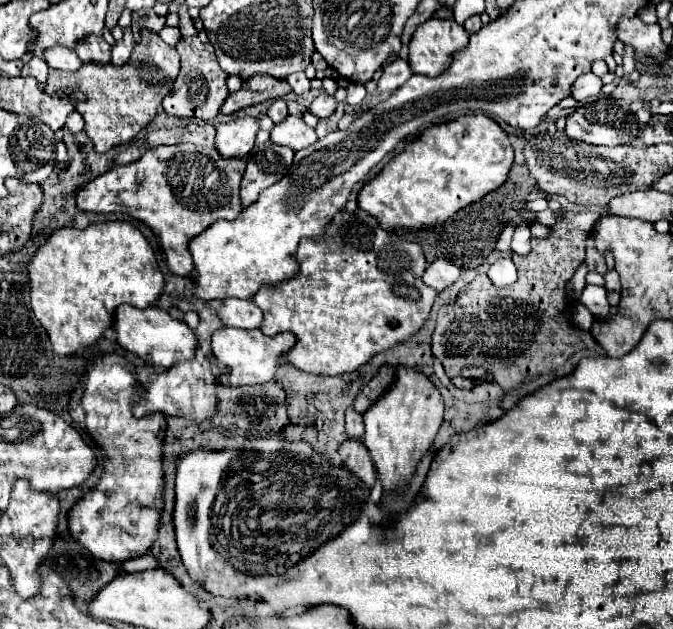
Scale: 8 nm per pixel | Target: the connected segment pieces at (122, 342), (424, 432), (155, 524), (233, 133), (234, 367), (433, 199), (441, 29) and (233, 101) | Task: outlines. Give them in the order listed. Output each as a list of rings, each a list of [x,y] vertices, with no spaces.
[[[117,306],[115,310],[115,318],[113,318],[113,326],[115,336],[117,336],[117,344],[121,348],[125,348],[131,354],[137,354],[139,358],[157,364],[161,368],[167,368],[175,362],[183,362],[195,356],[195,348],[197,348],[197,338],[193,334],[193,330],[181,322],[175,320],[169,312],[157,308],[157,306],[149,306],[149,308],[135,308],[135,306]]]
[[[397,366],[393,386],[389,386],[389,390],[385,390],[385,394],[381,394],[381,398],[363,414],[363,420],[363,442],[383,480],[383,488],[393,490],[407,484],[417,462],[435,440],[443,422],[443,398],[429,376],[411,366]]]
[[[97,354],[89,358],[85,382],[69,396],[69,414],[79,428],[85,428],[103,450],[103,474],[77,504],[69,510],[71,540],[85,546],[97,560],[121,562],[143,556],[155,542],[163,508],[161,440],[165,432],[163,414],[135,418],[131,412],[137,380],[119,354]]]
[[[245,116],[219,124],[215,134],[215,148],[223,158],[243,158],[255,148],[255,134],[259,130],[257,118]]]
[[[219,328],[213,334],[211,350],[219,364],[227,368],[225,374],[219,376],[219,384],[223,386],[255,386],[273,378],[275,366],[281,360],[281,354],[287,352],[295,344],[295,336],[291,332],[281,332],[277,336],[265,336],[261,330],[241,330],[241,328]]]
[[[483,114],[461,116],[459,120],[423,130],[361,188],[357,202],[385,230],[427,228],[445,222],[457,210],[497,190],[505,182],[511,166],[513,148],[507,132],[497,122]]]
[[[429,18],[419,24],[409,42],[409,64],[415,74],[437,76],[451,62],[451,54],[465,48],[469,34],[453,18]]]
[[[253,76],[243,82],[243,86],[237,92],[231,92],[225,100],[225,106],[221,106],[223,114],[233,114],[245,106],[265,102],[269,98],[279,98],[291,92],[291,86],[285,80],[277,80],[271,76]]]

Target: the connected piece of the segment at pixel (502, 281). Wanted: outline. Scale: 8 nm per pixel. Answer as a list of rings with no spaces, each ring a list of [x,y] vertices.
[[[499,258],[491,264],[487,276],[495,286],[503,288],[503,286],[509,286],[517,280],[517,270],[515,270],[515,264],[511,258]]]

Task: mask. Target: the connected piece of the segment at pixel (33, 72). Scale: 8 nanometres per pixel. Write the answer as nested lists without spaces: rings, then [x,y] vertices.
[[[31,56],[31,58],[25,62],[25,66],[23,66],[23,70],[21,70],[21,76],[33,76],[39,84],[45,84],[47,72],[49,72],[47,62],[45,62],[41,56]]]

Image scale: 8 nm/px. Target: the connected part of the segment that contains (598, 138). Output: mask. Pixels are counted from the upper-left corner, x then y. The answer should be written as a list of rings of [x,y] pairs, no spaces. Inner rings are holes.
[[[601,98],[591,104],[579,106],[573,114],[567,116],[567,128],[565,134],[573,140],[581,140],[587,144],[603,144],[603,146],[619,146],[627,144],[637,136],[639,124],[631,108],[625,104],[625,100],[615,100],[615,98]]]

